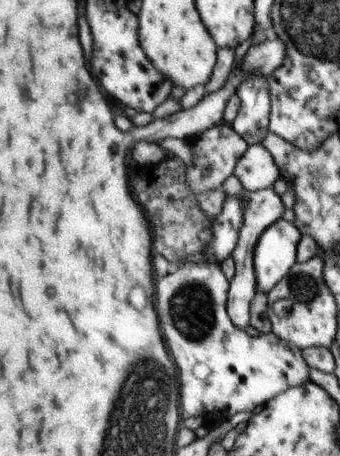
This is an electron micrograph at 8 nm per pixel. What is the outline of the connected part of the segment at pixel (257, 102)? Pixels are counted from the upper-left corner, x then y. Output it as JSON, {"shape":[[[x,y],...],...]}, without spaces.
{"shape":[[[256,74],[248,77],[238,85],[235,94],[240,99],[240,106],[234,120],[229,124],[230,127],[247,141],[247,146],[260,143],[263,136],[269,132],[267,129],[269,123],[269,92],[265,78],[258,77]]]}

